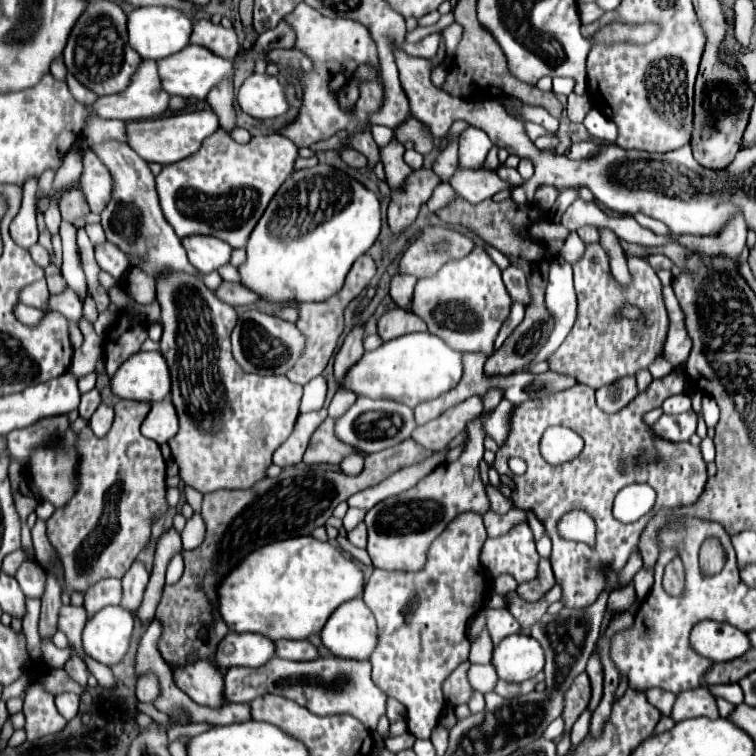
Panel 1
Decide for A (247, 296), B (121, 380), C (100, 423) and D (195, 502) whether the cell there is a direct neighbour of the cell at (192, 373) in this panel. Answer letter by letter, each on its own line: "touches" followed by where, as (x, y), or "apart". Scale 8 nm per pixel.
A: touches (225, 301)
B: touches (168, 369)
C: apart
D: touches (194, 488)

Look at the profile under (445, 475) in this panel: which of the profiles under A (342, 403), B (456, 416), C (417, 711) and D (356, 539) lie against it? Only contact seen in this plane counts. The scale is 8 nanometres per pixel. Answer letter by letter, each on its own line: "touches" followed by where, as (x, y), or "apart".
A: apart
B: touches (471, 421)
C: touches (429, 545)
D: touches (366, 533)

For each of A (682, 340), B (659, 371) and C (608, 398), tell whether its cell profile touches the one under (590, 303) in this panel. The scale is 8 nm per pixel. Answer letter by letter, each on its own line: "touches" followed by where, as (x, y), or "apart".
A: touches (667, 331)
B: touches (653, 361)
C: touches (615, 381)

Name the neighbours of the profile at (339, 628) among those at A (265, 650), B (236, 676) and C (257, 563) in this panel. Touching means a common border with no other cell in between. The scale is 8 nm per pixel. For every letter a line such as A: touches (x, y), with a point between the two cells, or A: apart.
A: apart
B: touches (348, 658)
C: touches (337, 608)

